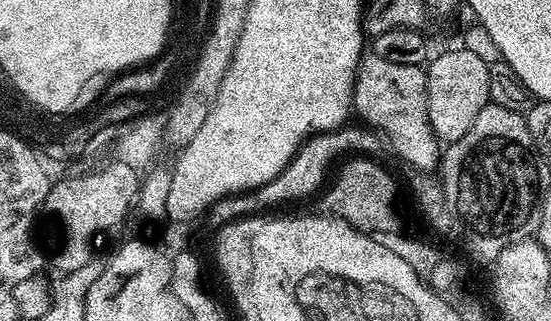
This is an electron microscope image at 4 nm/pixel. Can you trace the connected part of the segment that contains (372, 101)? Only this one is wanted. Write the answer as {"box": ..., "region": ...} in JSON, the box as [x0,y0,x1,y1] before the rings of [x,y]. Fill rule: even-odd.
{"box":[354,51,437,170],"region":[[[373,51],[367,52],[358,63],[358,72],[354,75],[354,104],[355,114],[359,113],[371,130],[381,131],[390,140],[390,145],[410,165],[418,169],[433,170],[437,164],[437,135],[432,131],[428,119],[428,99],[426,98],[426,69],[420,65],[408,63],[388,63],[388,59],[380,59]]]}

